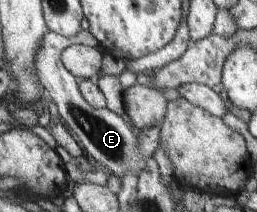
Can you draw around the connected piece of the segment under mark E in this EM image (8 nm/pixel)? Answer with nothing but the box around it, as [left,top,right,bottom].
[36,29,149,179]

